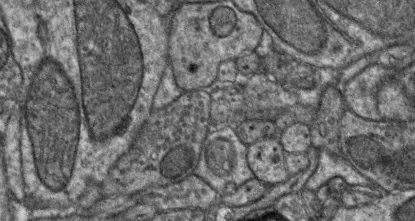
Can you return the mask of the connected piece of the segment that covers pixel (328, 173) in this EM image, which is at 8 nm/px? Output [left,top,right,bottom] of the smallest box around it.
[304,149,377,192]

